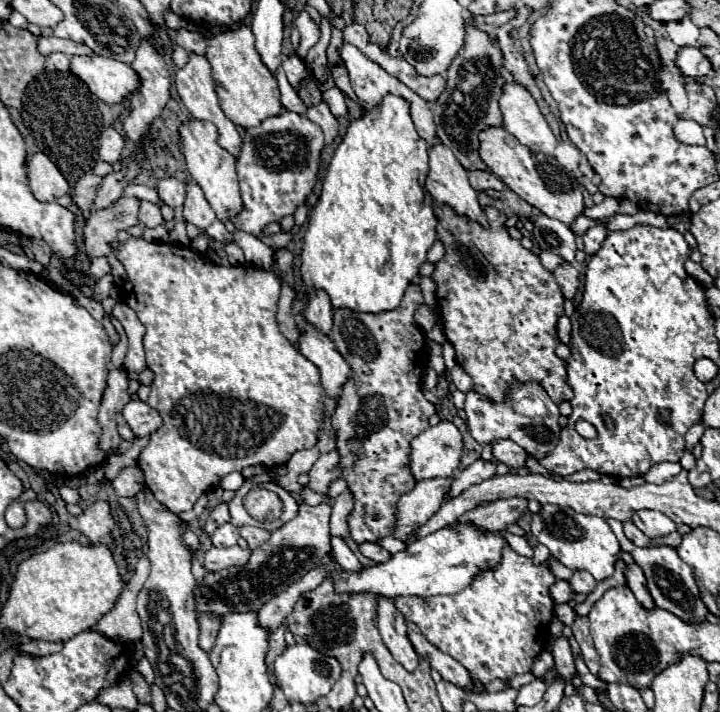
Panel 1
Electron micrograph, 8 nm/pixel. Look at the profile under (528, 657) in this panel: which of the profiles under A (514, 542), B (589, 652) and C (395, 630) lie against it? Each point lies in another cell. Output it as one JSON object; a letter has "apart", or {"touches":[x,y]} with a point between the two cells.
{"A":{"touches":[516,551]},"B":"apart","C":{"touches":[399,611]}}

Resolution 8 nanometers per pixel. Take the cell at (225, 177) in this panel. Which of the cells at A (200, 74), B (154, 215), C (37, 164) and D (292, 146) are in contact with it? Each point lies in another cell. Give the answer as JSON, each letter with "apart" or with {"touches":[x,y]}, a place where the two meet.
{"A":{"touches":[218,134]},"B":"apart","C":"apart","D":{"touches":[239,188]}}

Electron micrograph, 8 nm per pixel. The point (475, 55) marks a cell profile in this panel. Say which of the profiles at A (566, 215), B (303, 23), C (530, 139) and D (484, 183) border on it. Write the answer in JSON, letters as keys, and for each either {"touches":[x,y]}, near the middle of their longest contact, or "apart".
{"A":{"touches":[478,144]},"B":"apart","C":{"touches":[498,104]},"D":{"touches":[476,169]}}

